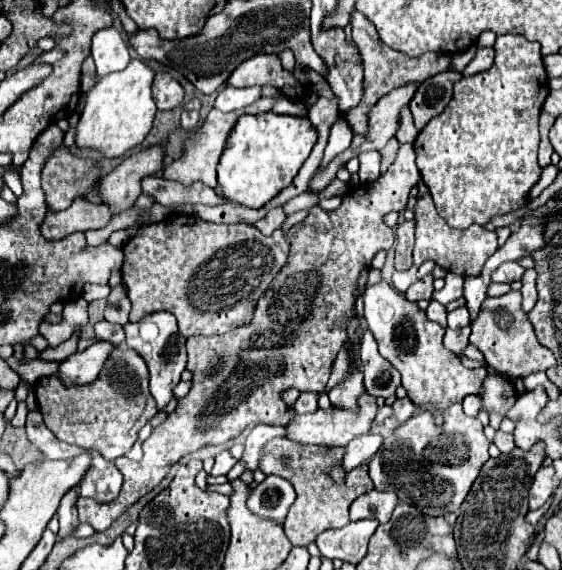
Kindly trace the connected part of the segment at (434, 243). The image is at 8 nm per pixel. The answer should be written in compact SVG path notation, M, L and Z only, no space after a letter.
M423 196L417 200L415 206L415 248L413 248L413 264L421 266L427 260L433 260L447 272L457 276L475 276L483 268L485 260L497 250L497 234L483 226L469 226L467 230L449 228L447 222L437 214L431 196Z

